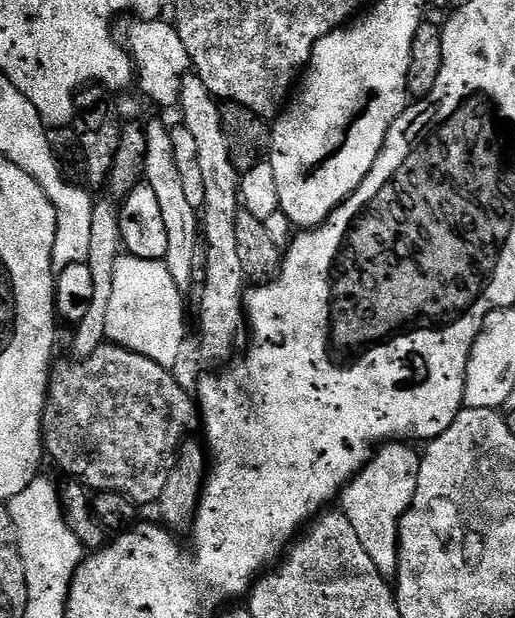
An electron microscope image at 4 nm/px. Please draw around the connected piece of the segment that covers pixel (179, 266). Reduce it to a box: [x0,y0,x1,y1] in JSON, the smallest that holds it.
[144,121,200,292]

